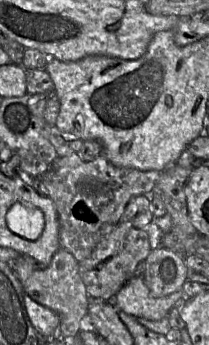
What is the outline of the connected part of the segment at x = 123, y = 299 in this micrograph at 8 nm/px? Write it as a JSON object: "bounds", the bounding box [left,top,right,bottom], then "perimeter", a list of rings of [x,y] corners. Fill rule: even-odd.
{"bounds":[114,276,184,321],"perimeter":[[[133,276],[114,296],[114,306],[136,318],[151,321],[161,320],[168,315],[178,300],[184,297],[183,290],[168,296],[154,297],[143,277]]]}

